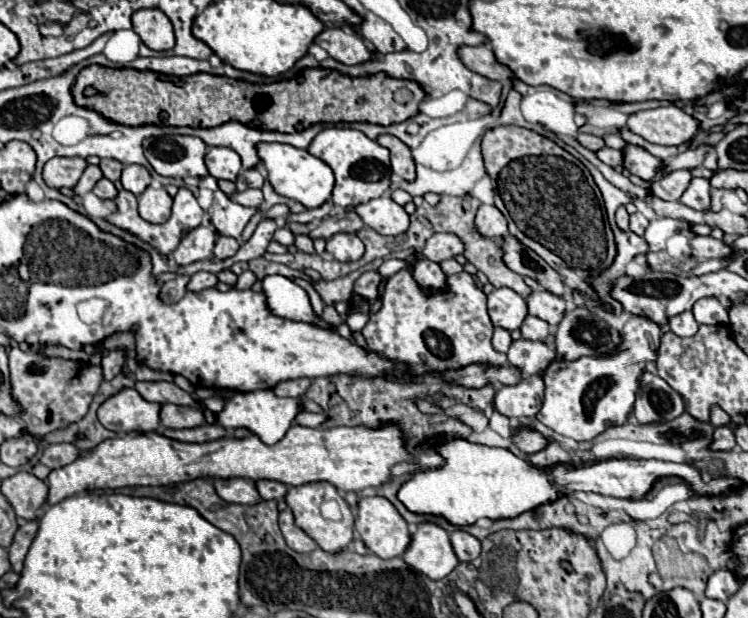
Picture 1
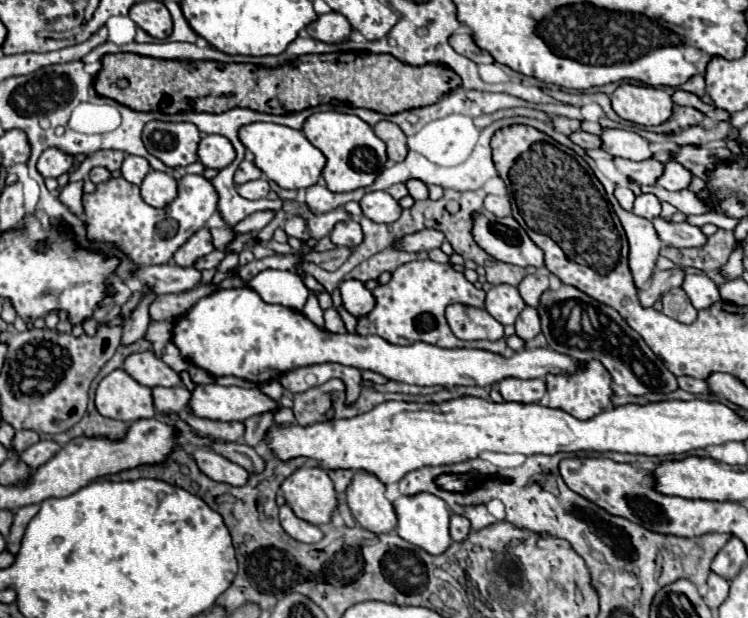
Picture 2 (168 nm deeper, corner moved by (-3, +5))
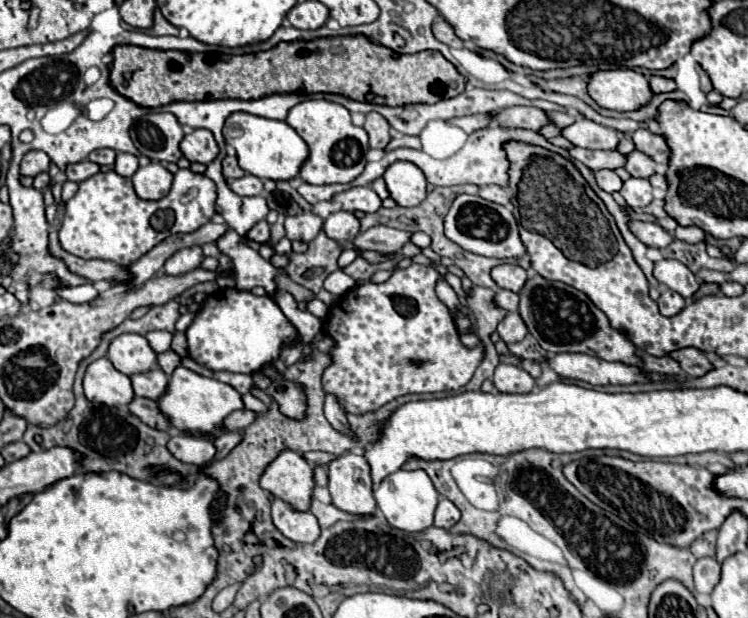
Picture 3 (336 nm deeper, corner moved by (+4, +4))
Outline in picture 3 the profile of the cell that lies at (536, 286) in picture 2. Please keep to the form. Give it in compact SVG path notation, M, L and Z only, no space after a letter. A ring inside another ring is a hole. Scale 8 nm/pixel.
M499 265L491 271L493 281L501 287L501 289L509 289L513 293L521 293L523 285L527 283L527 271L521 269L519 265Z

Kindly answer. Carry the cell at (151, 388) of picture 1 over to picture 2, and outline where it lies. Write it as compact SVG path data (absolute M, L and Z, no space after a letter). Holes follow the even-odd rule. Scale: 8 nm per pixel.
M144 350L130 354L124 360L124 370L144 386L178 386L182 384L178 372L174 372L168 364L164 364L154 350Z

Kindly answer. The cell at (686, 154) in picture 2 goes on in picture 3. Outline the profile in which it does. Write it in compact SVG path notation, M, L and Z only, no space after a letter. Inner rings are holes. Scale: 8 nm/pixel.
M639 129L633 133L633 141L637 151L647 153L651 159L655 159L659 165L669 165L671 159L671 149L667 145L667 141L661 135L651 133L649 129Z

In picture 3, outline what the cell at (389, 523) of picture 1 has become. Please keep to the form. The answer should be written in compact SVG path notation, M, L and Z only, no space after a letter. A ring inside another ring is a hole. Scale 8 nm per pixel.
M343 455L329 463L329 493L333 505L349 515L369 517L377 511L371 469L361 455Z

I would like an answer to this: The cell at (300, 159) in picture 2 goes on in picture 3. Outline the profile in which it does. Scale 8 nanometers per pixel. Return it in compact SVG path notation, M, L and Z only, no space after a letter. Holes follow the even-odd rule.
M233 113L225 121L223 137L229 145L237 149L239 167L245 173L251 173L259 179L273 179L273 181L295 179L301 171L301 165L309 157L307 143L285 121L255 117L249 113Z

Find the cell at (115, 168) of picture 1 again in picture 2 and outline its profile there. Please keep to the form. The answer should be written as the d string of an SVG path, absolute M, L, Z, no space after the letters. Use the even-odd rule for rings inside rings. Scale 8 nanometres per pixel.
M98 150L98 152L94 152L92 156L88 156L88 158L80 164L78 170L70 174L69 181L83 181L84 177L89 175L90 170L92 170L94 166L104 166L104 168L108 168L110 172L112 172L112 170L120 170L122 160L124 160L124 152L118 152L118 150Z

